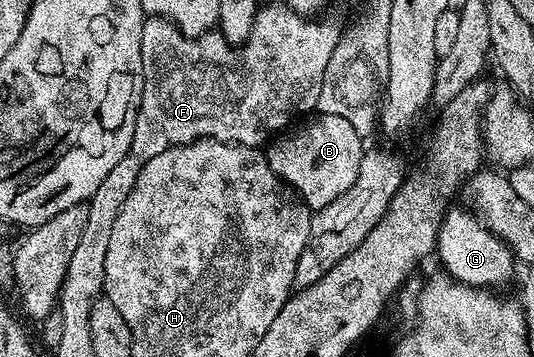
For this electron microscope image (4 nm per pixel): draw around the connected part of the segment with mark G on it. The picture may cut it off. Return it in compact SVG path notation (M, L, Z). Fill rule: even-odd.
M448 207L439 225L437 257L443 263L440 264L442 271L459 284L467 284L471 288L498 289L498 284L505 283L514 274L517 261L511 255L511 249L483 225L474 211L463 208Z

